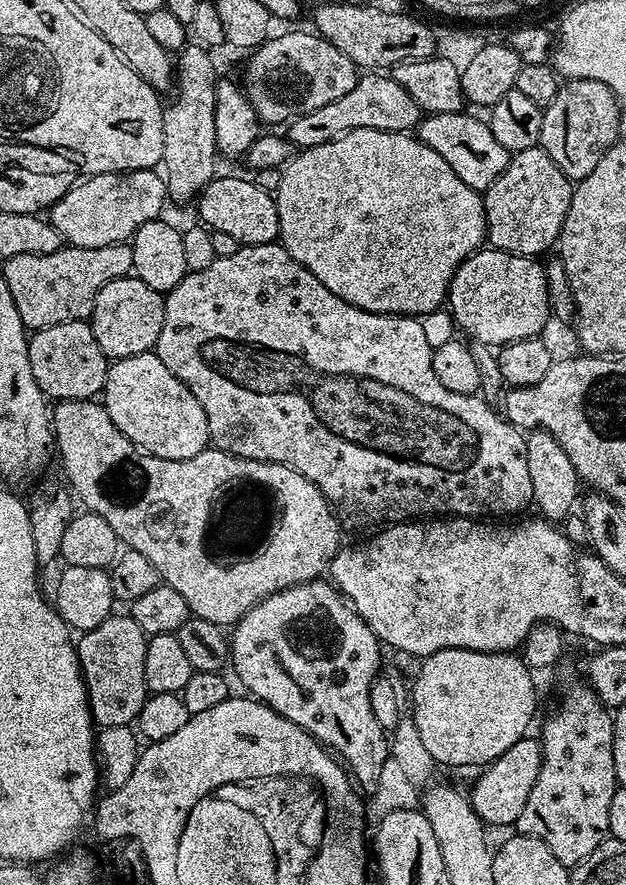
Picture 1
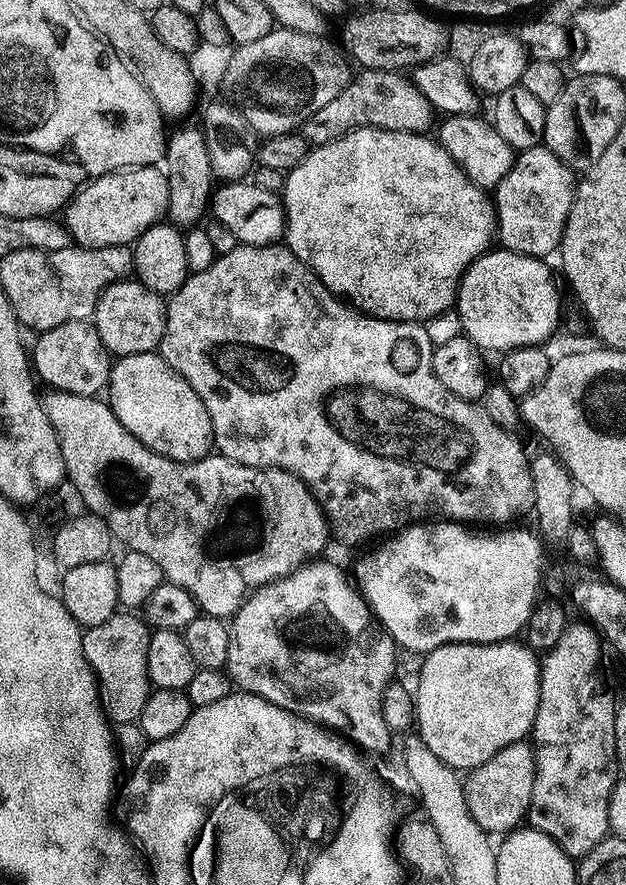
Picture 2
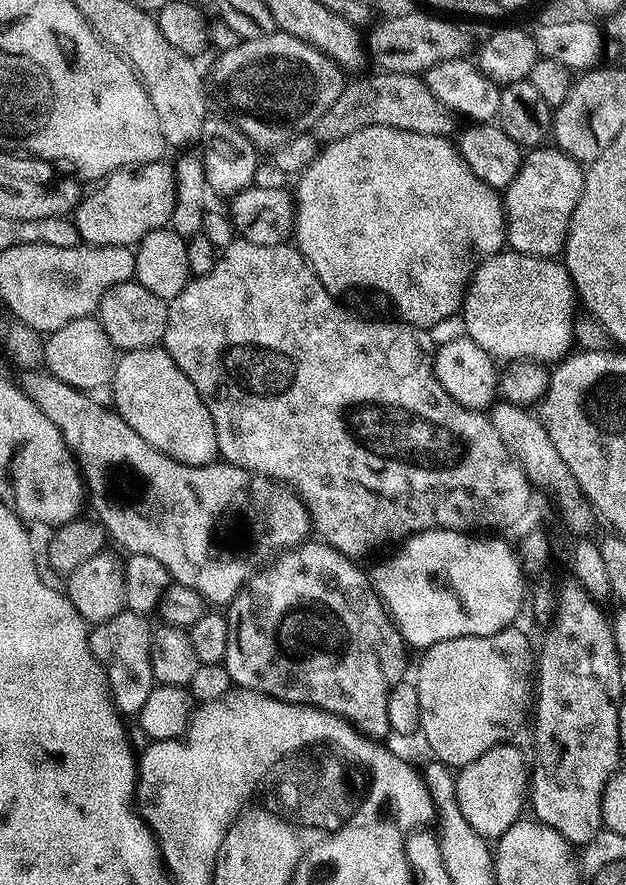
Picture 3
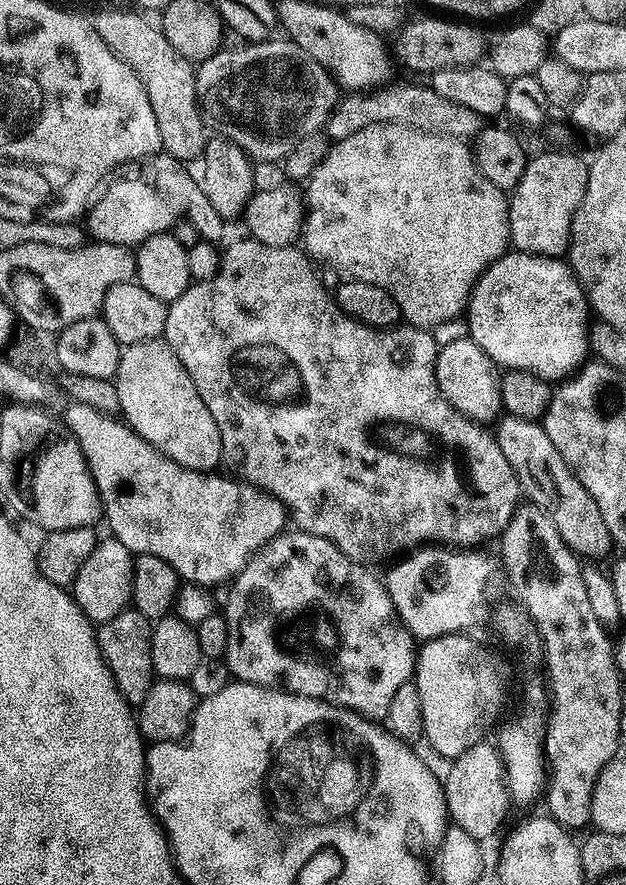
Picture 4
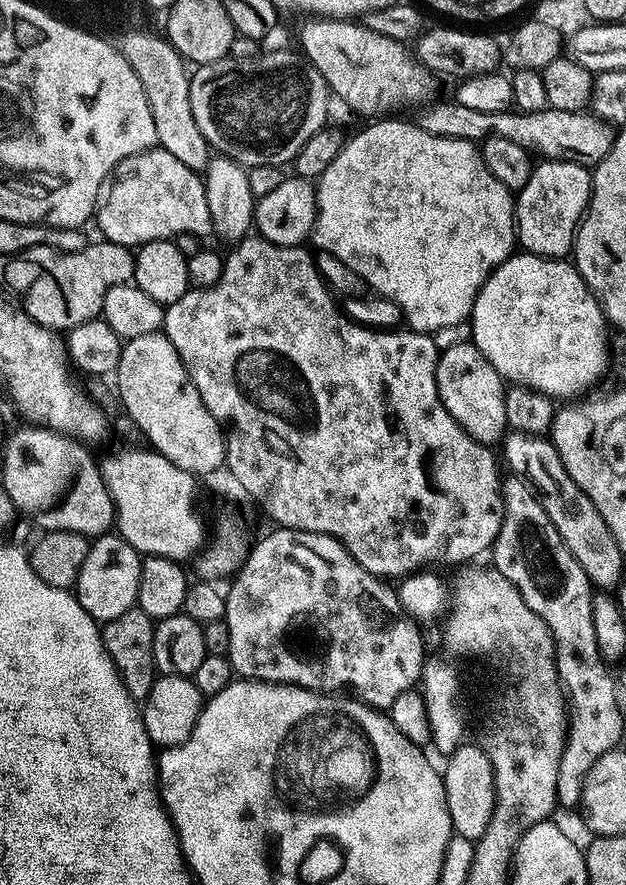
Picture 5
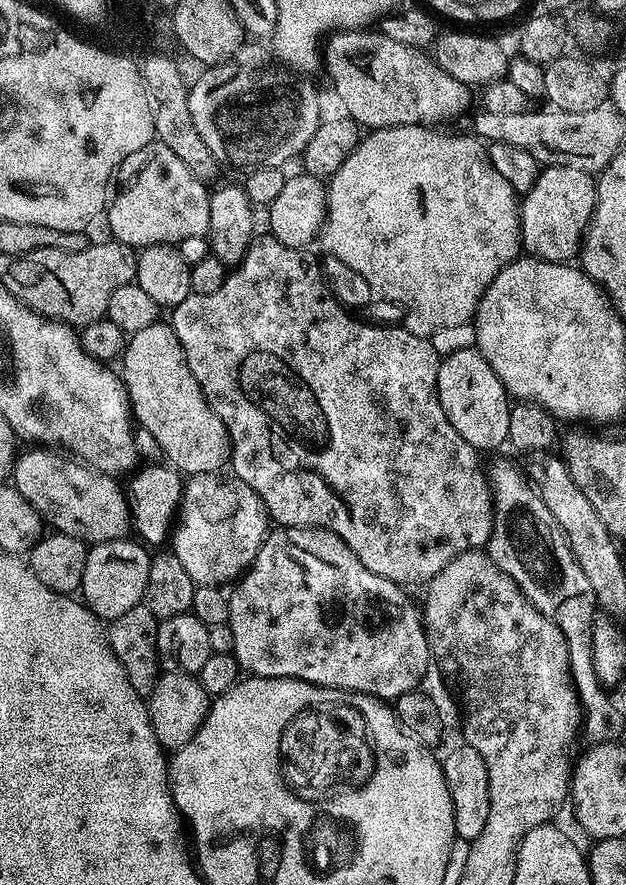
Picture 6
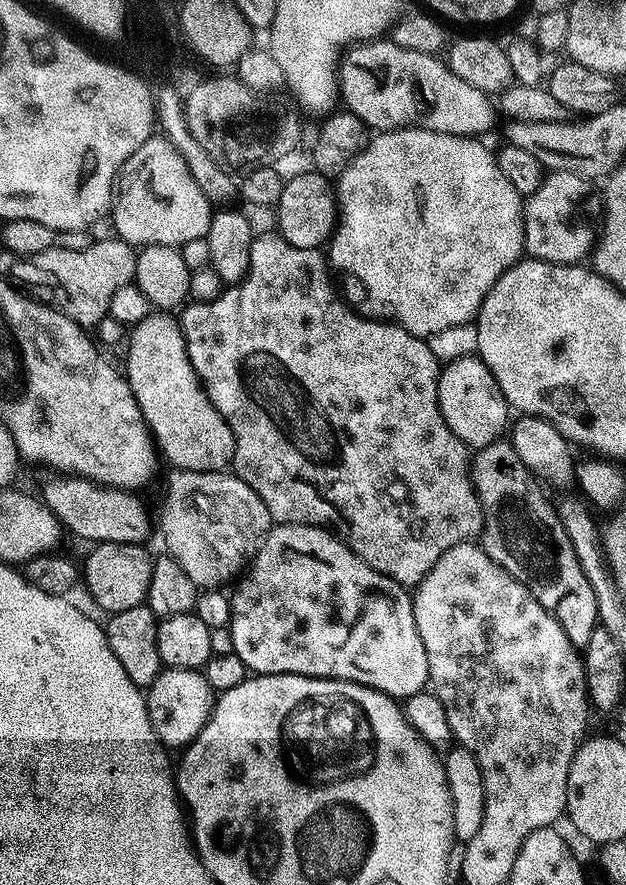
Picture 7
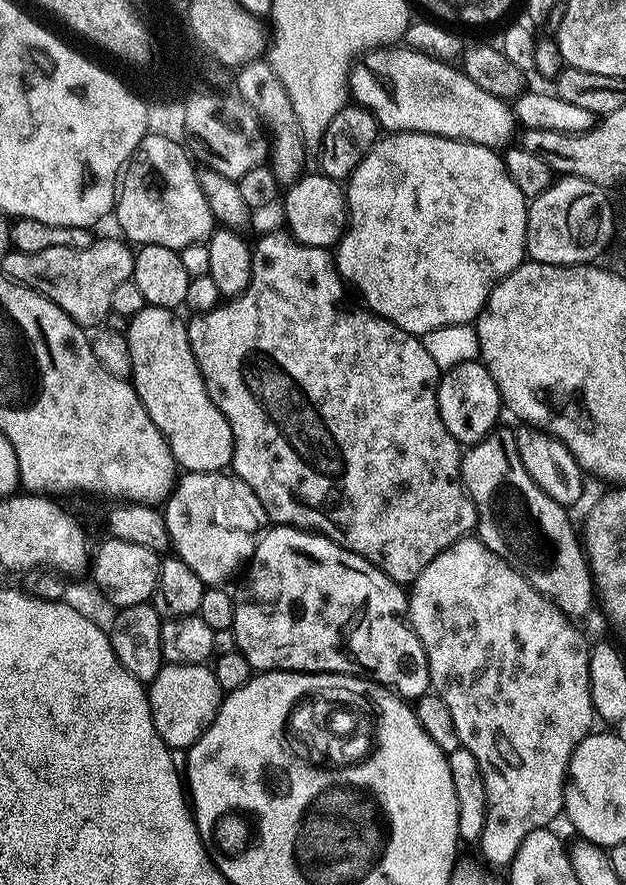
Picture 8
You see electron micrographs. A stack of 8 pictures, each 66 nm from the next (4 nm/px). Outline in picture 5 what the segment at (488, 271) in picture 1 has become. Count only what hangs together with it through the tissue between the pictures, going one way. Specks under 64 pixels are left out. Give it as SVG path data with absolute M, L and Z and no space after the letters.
M525 251L509 256L506 262L502 262L493 270L488 281L480 287L480 293L472 307L470 323L472 325L471 343L475 344L478 350L482 350L482 354L490 362L490 366L494 366L494 370L498 370L498 374L504 377L509 385L532 388L533 391L540 392L543 396L555 398L557 401L560 399L560 402L568 402L573 398L583 397L587 393L584 391L587 388L594 387L603 378L604 371L608 368L608 342L610 346L610 336L608 340L608 332L610 333L608 318L605 316L604 311L600 309L600 303L596 301L594 293L589 290L586 282L580 277L580 271L576 269L575 263L569 262L564 258L536 256L533 252Z

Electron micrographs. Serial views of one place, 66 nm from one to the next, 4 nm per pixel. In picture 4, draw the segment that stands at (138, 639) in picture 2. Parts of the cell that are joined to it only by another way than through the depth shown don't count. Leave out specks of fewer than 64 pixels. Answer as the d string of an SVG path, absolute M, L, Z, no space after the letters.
M129 606L96 628L96 641L102 658L110 674L114 674L118 690L133 706L139 706L144 701L146 694L150 694L150 686L157 679L152 657L152 625L153 621L145 618L137 608Z

